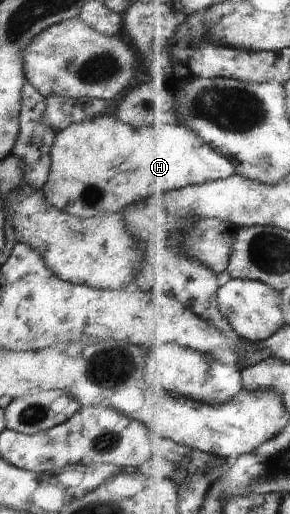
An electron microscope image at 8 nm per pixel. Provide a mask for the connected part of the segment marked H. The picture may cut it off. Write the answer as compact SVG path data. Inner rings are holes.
M96 115L62 129L55 134L50 148L51 164L42 193L46 203L79 218L91 218L101 213L121 212L127 206L146 201L156 195L166 195L187 186L224 180L237 174L239 165L228 156L200 141L197 133L184 124L165 124L132 128L108 115Z

